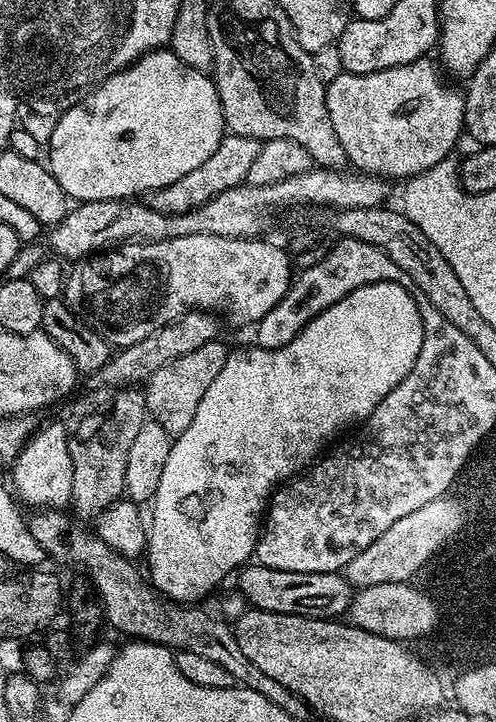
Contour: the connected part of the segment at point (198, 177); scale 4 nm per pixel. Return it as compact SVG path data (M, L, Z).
M225 134L218 142L218 150L214 150L214 154L210 154L210 158L202 162L202 166L190 170L190 174L182 174L182 178L178 178L178 182L170 182L170 186L155 188L147 193L146 203L162 214L182 214L186 210L194 210L210 202L210 198L231 188L237 188L239 184L247 181L250 165L254 158L258 158L260 145L261 141L254 138Z

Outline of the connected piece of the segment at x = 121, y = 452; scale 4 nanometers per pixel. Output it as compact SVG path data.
M97 387L96 392L88 392L81 400L73 399L72 413L66 419L68 430L68 449L72 463L72 499L71 507L88 522L95 521L102 510L125 495L124 479L126 478L126 454L130 454L130 445L134 443L138 430L142 430L146 419L144 394L139 387L102 388Z

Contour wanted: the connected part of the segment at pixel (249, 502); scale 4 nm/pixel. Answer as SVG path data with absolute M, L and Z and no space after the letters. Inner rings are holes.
M380 281L377 284L364 285L360 289L354 290L328 309L322 310L297 334L292 342L282 346L281 349L262 349L257 346L233 347L226 358L226 366L222 366L218 378L214 378L214 382L210 382L206 394L202 394L202 402L198 402L198 414L194 414L194 422L190 422L190 426L186 426L182 435L173 439L170 458L166 458L166 466L162 469L162 482L158 482L158 490L154 497L156 509L153 510L152 520L150 516L150 523L147 525L148 568L146 567L146 576L152 587L160 595L166 596L170 600L182 604L192 604L200 602L207 592L214 591L228 575L232 576L241 566L247 565L253 559L256 542L262 531L262 521L265 519L272 493L279 485L291 481L297 474L305 471L329 447L327 444L331 442L332 437L338 435L343 428L348 428L351 424L356 423L359 425L375 413L382 398L386 398L386 394L390 394L390 390L394 390L394 386L398 386L398 382L402 382L402 378L406 378L406 374L410 374L410 370L418 358L418 350L422 350L423 337L424 327L420 321L418 306L415 305L411 294L394 282Z

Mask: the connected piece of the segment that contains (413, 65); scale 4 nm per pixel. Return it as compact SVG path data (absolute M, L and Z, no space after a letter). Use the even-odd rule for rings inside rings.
M428 58L415 60L370 74L341 71L340 76L327 81L324 93L330 126L334 126L334 134L338 134L338 142L342 142L342 150L348 155L348 164L355 171L400 182L430 170L430 166L438 166L438 162L453 155L452 151L460 140L460 132L462 136L465 131L464 92L461 89L444 88L440 81L441 69L430 61Z

